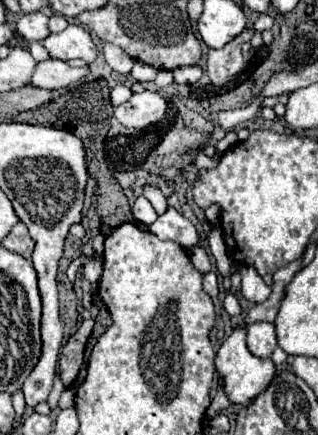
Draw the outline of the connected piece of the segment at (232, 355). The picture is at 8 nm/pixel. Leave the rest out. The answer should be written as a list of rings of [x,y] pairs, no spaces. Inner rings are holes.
[[[235,328],[233,334],[229,338],[225,338],[225,342],[221,344],[221,348],[215,356],[215,368],[217,368],[219,376],[223,378],[223,388],[229,396],[229,400],[235,404],[247,404],[253,398],[257,398],[257,394],[265,392],[267,386],[273,382],[275,370],[277,370],[271,358],[253,356],[245,344],[245,338],[247,338],[247,330]]]

